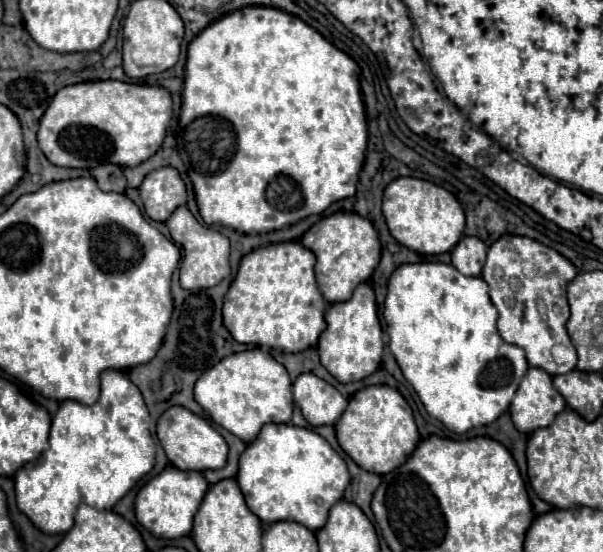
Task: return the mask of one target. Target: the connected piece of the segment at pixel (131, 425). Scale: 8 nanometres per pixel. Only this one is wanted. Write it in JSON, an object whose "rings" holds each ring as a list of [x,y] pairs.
{"rings":[[[108,369],[102,373],[102,393],[94,405],[80,405],[78,401],[64,401],[52,419],[50,447],[40,461],[24,465],[16,477],[16,503],[30,521],[44,533],[66,533],[74,523],[78,503],[94,505],[96,509],[112,509],[134,485],[142,479],[156,461],[156,445],[150,435],[150,415],[140,389],[126,373]]]}

